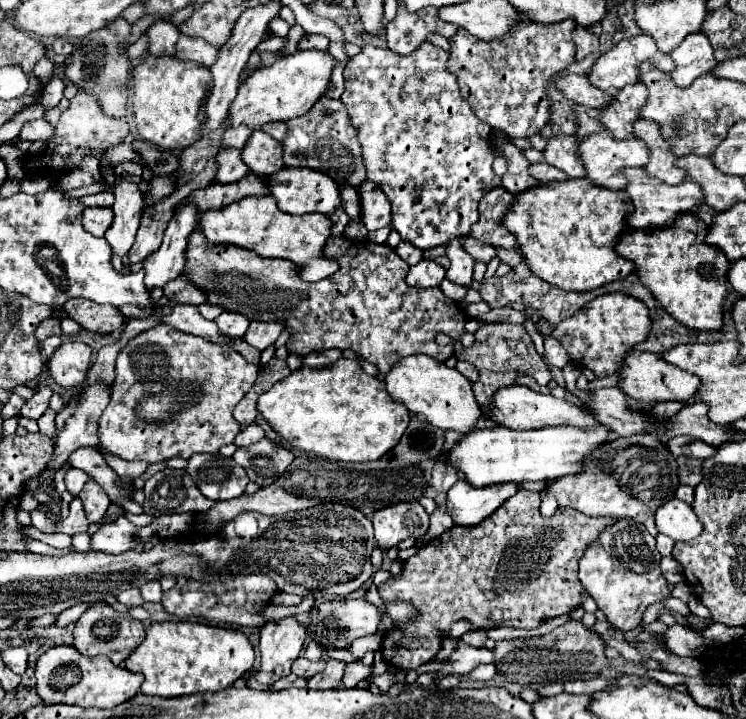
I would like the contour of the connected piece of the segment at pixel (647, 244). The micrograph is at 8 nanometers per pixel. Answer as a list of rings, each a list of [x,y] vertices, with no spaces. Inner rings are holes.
[[[682,214],[674,226],[658,230],[626,230],[616,252],[636,264],[640,280],[654,298],[682,324],[694,330],[720,330],[728,296],[730,262],[720,248],[706,244],[708,226],[694,214]]]

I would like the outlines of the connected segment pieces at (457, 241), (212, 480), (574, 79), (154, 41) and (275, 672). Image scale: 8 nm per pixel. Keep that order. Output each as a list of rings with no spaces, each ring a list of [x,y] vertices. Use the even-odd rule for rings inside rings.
[[[454,238],[454,242],[446,244],[446,256],[450,258],[452,266],[446,272],[446,278],[454,284],[462,284],[470,288],[472,282],[472,268],[474,268],[474,260],[472,256],[464,250],[462,246],[464,238]]]
[[[194,454],[186,472],[210,500],[234,500],[244,494],[250,482],[244,468],[222,454]]]
[[[568,74],[564,78],[558,78],[556,86],[574,104],[582,104],[582,106],[598,108],[598,110],[610,106],[610,94],[606,94],[604,90],[598,90],[596,86],[592,86],[586,76]]]
[[[158,20],[148,28],[148,38],[150,38],[150,54],[154,56],[174,56],[176,54],[176,42],[180,36],[180,30],[166,22]]]
[[[294,616],[278,622],[268,622],[260,628],[260,652],[262,662],[258,672],[248,678],[248,688],[268,690],[278,678],[290,674],[292,662],[302,654],[308,628]]]

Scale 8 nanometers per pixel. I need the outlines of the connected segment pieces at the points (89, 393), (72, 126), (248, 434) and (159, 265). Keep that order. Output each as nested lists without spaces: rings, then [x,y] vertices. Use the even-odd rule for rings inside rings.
[[[96,384],[88,386],[82,394],[82,402],[76,408],[74,416],[66,420],[64,430],[56,442],[56,458],[50,462],[52,472],[50,480],[54,480],[54,472],[64,464],[64,460],[82,446],[98,446],[98,418],[110,400],[110,388]]]
[[[78,92],[70,100],[70,108],[62,112],[56,132],[52,136],[52,142],[60,142],[60,156],[70,156],[70,162],[80,164],[86,156],[94,156],[96,160],[102,160],[104,152],[116,144],[120,144],[128,136],[128,122],[120,118],[108,118],[100,112],[100,106],[94,96],[86,92]]]
[[[250,424],[244,430],[240,430],[240,434],[236,436],[234,444],[236,446],[250,446],[250,444],[256,444],[258,440],[262,440],[262,438],[266,438],[266,432],[262,430],[262,426]]]
[[[194,202],[182,204],[174,212],[174,216],[166,228],[160,250],[154,252],[144,262],[146,264],[144,266],[144,272],[146,272],[144,284],[148,290],[152,290],[154,286],[162,288],[166,282],[170,282],[182,274],[188,238],[196,230],[196,212],[198,212],[198,206],[194,206]]]

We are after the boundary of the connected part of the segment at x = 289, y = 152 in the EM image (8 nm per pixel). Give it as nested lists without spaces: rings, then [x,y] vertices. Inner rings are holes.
[[[322,96],[310,114],[302,118],[294,118],[288,122],[288,136],[284,140],[284,164],[290,168],[310,168],[324,172],[334,178],[338,186],[354,186],[358,188],[362,180],[366,180],[366,168],[362,162],[362,148],[358,142],[358,134],[354,126],[350,126],[350,116],[340,100],[332,100]]]

